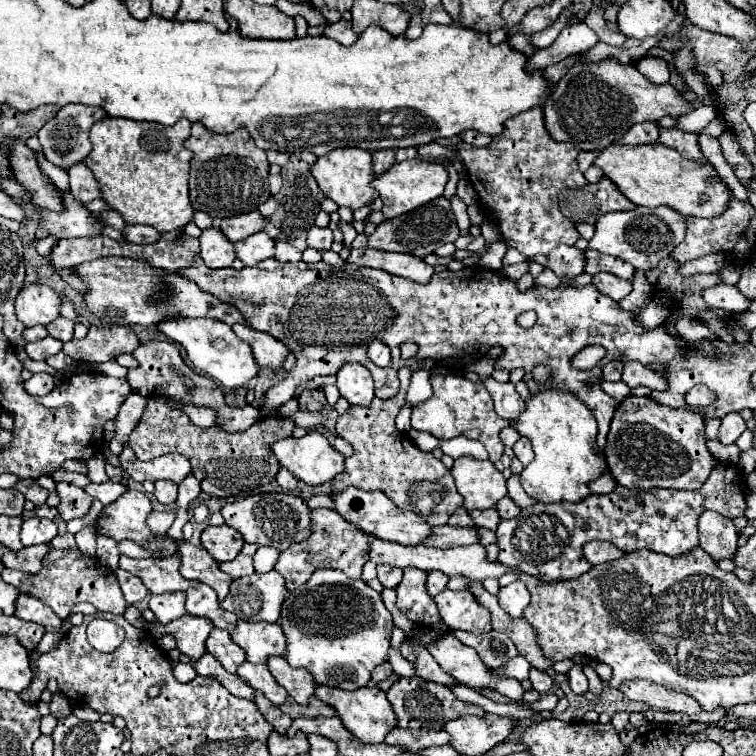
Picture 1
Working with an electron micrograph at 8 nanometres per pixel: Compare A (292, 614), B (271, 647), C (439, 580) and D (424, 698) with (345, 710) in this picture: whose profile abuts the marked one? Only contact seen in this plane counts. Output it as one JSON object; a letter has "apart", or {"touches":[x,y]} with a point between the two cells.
{"A":{"touches":[342,688]},"B":"apart","C":"apart","D":{"touches":[391,708]}}

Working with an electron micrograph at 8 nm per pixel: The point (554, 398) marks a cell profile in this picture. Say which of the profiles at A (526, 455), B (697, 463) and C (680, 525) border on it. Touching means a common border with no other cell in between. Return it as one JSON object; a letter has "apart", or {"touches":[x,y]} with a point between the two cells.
{"A":{"touches":[531,446]},"B":{"touches":[605,461]},"C":{"touches":[563,501]}}

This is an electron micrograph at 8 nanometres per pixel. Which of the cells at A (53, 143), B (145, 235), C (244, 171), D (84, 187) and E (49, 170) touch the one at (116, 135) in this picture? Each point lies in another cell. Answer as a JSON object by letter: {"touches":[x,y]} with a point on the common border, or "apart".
{"A":{"touches":[89,137]},"B":{"touches":[146,225]},"C":{"touches":[189,167]},"D":{"touches":[93,178]},"E":"apart"}

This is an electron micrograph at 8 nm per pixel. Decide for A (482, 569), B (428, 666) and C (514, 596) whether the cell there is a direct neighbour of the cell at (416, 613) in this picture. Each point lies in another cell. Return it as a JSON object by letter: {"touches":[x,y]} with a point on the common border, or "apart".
{"A":{"touches":[416,567]},"B":"apart","C":"apart"}

